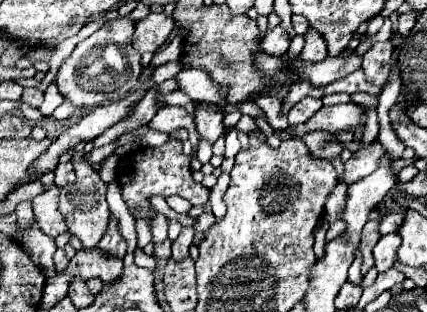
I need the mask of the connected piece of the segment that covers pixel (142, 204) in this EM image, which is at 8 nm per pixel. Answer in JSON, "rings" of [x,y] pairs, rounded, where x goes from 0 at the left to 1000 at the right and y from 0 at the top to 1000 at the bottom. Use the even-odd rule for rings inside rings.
{"rings":[[[393,449],[382,471],[326,471],[297,503],[283,510],[283,542],[274,548],[274,574],[283,587],[283,625],[302,657],[302,676],[316,696],[349,696],[354,663],[344,638],[354,625],[419,625],[438,638],[447,657],[480,657],[489,638],[489,606],[468,587],[457,587],[447,567],[447,503],[433,503],[426,484],[426,452]]]}

